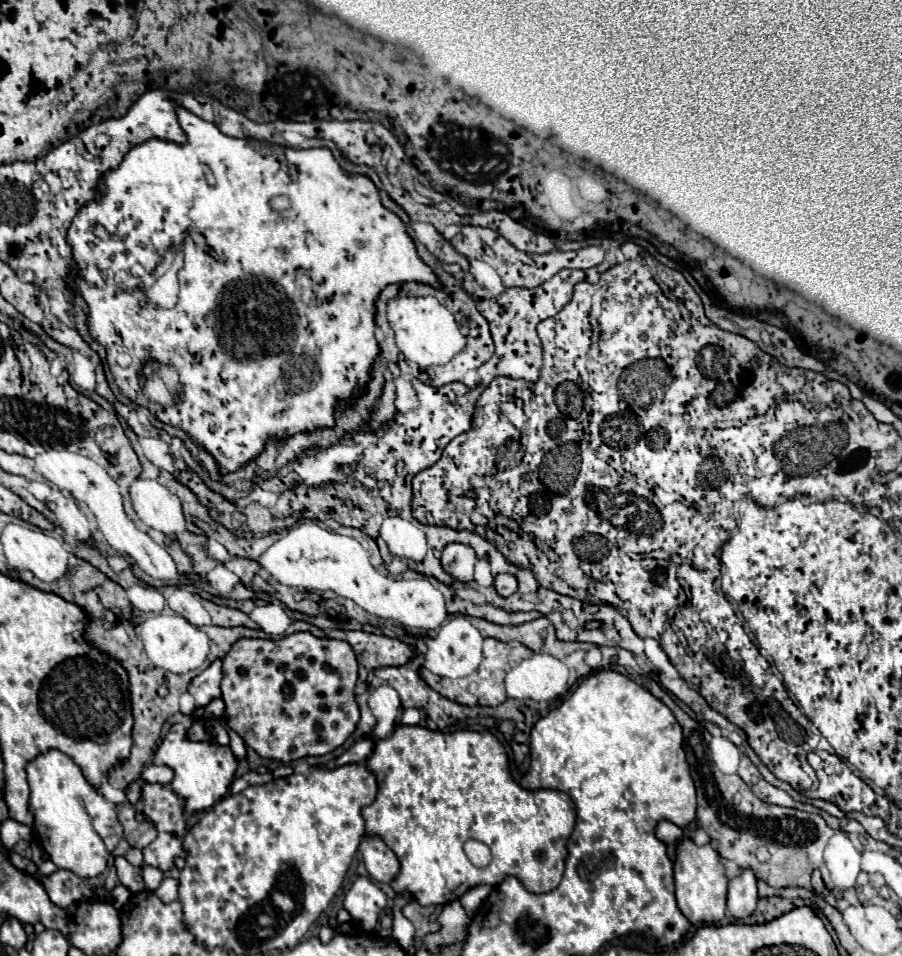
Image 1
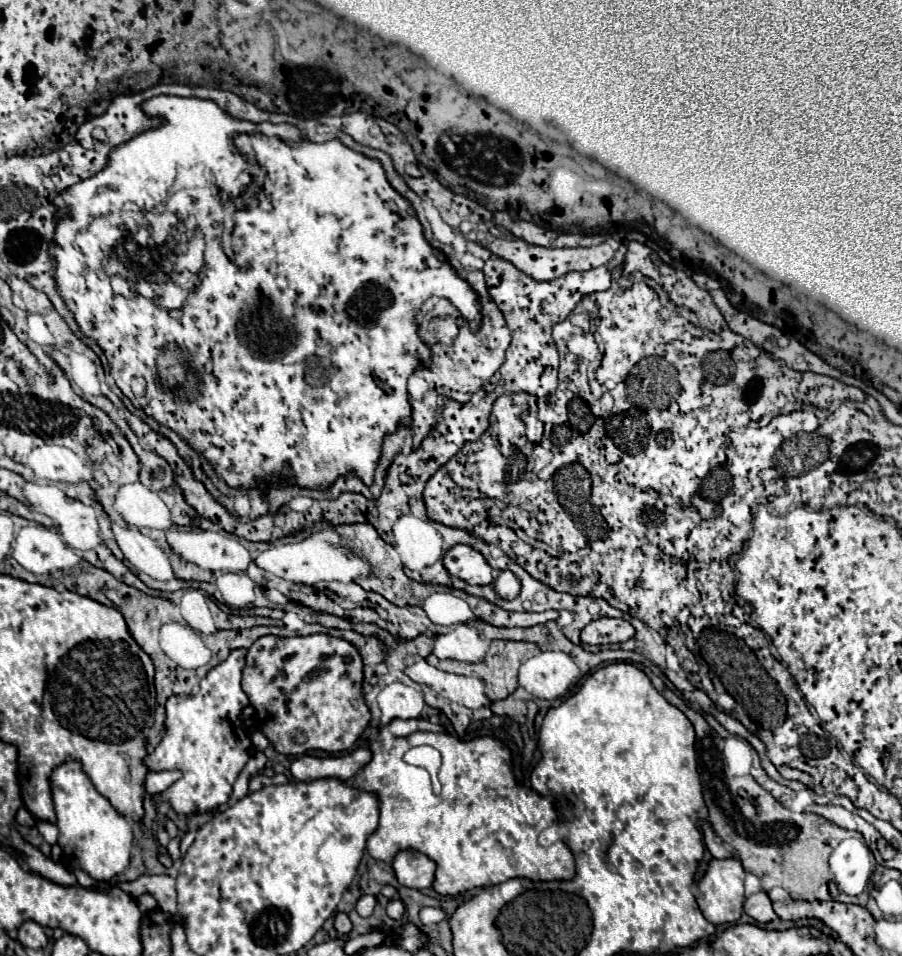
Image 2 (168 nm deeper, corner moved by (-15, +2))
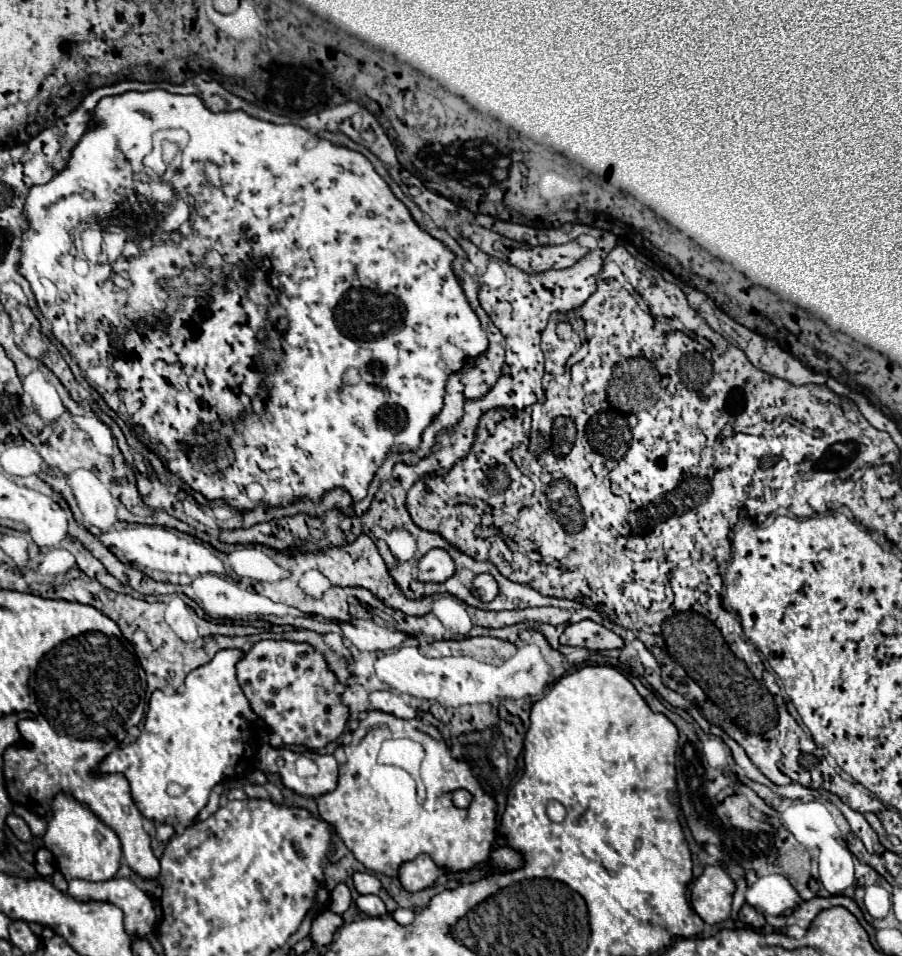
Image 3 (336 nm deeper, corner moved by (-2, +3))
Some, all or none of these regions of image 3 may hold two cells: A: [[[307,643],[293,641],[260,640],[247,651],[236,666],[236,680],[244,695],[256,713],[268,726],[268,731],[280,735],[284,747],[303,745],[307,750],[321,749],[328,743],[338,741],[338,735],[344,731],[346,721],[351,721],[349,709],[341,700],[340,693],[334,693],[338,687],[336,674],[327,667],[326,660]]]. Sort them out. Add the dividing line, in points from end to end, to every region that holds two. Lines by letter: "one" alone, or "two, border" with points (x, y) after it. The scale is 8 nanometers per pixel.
A: one

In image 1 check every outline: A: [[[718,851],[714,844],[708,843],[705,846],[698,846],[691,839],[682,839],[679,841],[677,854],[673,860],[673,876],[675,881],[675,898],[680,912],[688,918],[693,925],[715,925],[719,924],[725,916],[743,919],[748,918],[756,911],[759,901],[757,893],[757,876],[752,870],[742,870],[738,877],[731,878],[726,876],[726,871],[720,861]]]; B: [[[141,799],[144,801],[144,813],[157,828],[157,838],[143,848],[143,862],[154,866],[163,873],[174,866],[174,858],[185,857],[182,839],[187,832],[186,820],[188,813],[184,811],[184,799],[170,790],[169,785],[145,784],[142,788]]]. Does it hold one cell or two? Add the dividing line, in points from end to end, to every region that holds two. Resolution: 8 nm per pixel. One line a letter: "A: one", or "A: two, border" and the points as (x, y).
A: two, border (729, 880), (726, 892), (726, 912), (728, 915)
B: one

